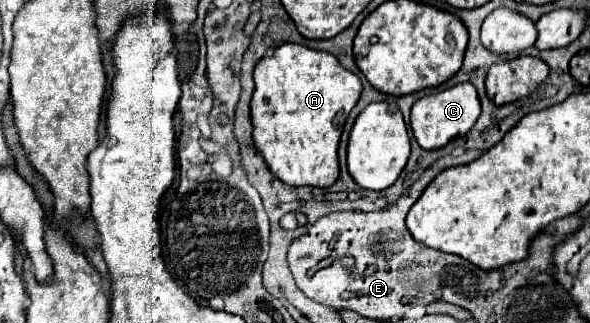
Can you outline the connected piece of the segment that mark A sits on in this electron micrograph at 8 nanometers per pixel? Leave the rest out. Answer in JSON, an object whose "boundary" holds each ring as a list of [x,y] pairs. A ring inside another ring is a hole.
{"boundary":[[[281,44],[271,56],[263,56],[253,72],[255,92],[251,98],[251,124],[253,142],[263,156],[267,168],[289,186],[315,186],[329,188],[339,176],[337,146],[343,124],[361,96],[361,80],[345,70],[335,56],[311,50],[301,44]]]}

